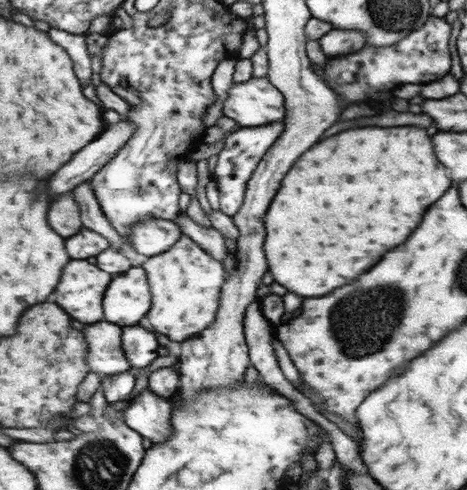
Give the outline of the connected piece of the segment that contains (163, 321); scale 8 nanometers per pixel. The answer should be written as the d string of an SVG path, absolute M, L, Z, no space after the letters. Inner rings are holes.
M185 233L167 252L149 257L143 266L153 284L153 312L147 320L151 326L179 343L201 334L216 322L217 311L228 273L224 264Z

